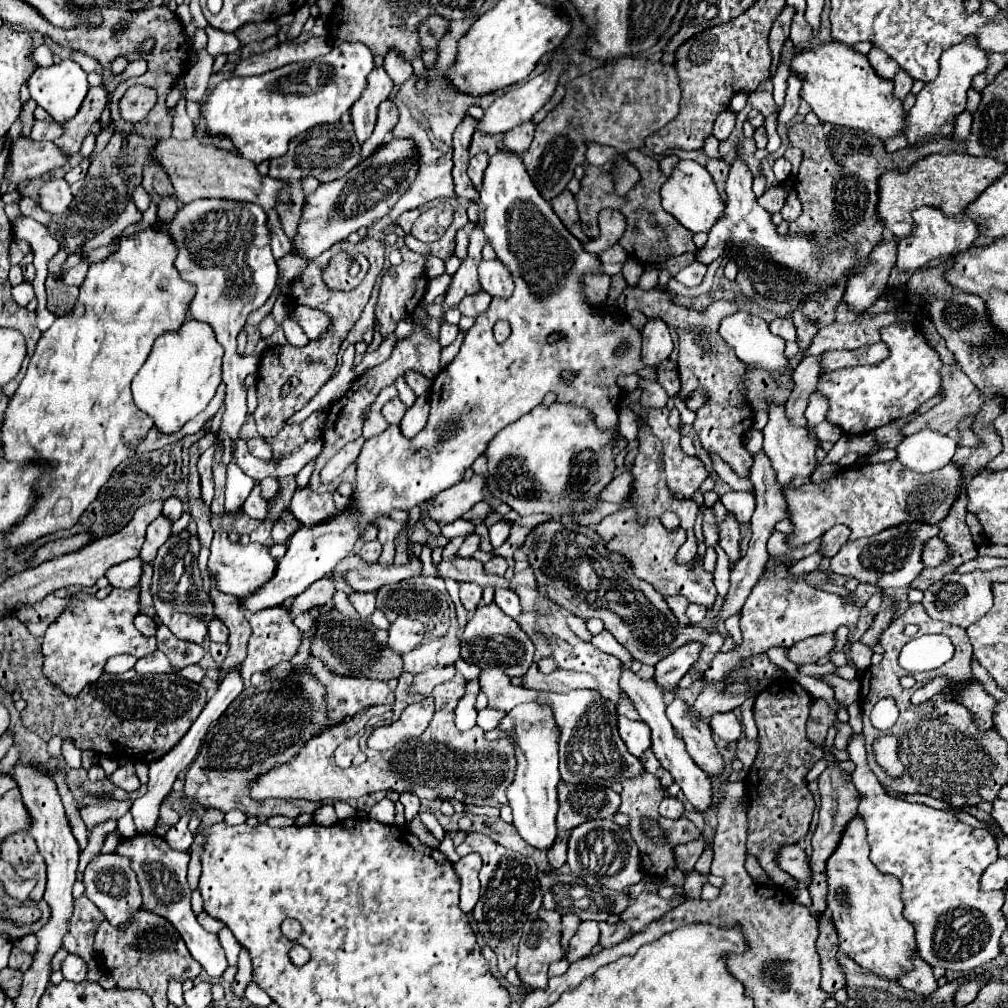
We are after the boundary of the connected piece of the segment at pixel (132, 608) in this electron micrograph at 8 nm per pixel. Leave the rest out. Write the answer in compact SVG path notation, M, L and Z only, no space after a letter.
M139 587L113 589L105 599L87 593L77 593L75 599L43 635L43 675L69 697L79 697L87 685L95 683L109 657L121 653L145 657L157 649L155 637L145 637L133 625L133 617L139 613Z

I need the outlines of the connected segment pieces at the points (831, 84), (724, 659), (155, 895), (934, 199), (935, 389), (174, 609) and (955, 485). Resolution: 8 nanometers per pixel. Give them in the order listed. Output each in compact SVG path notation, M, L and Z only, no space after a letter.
M833 41L801 51L793 57L791 71L801 75L801 97L811 105L821 121L849 129L861 129L879 137L883 143L905 135L907 113L903 109L903 101L899 101L893 93L893 81L879 77L875 69L871 69L869 59L853 51L849 45Z
M769 561L765 567L767 579L757 583L751 591L751 595L747 597L743 609L741 609L741 633L743 633L743 643L739 649L733 649L729 653L719 653L709 669L705 671L703 679L707 681L705 691L697 697L697 701L693 703L693 713L701 715L705 721L711 719L711 715L715 713L723 713L723 711L733 711L735 707L739 707L745 697L725 697L723 689L729 683L727 675L729 671L745 657L757 655L757 653L765 653L769 647L791 647L793 643L813 637L813 635L823 635L823 633L835 633L841 625L845 627L853 627L859 621L859 613L861 607L857 607L853 601L847 601L839 595L821 591L821 589L813 589L809 585L805 585L801 581L801 577L787 577L787 567Z
M149 833L125 839L117 847L117 853L131 857L131 867L139 877L139 885L141 885L141 893L143 893L143 907L169 919L175 925L175 929L181 933L187 949L191 951L191 957L207 971L207 975L213 981L221 981L229 963L225 957L225 949L219 943L219 937L213 933L207 933L197 923L197 917L191 909L191 889L187 883L189 853L173 851L161 837L149 835Z
M935 153L919 159L907 171L891 169L879 179L879 205L877 217L885 229L897 237L911 233L911 211L925 205L941 207L945 215L957 215L965 205L973 203L1007 167L991 157L973 157L959 153Z
M899 321L879 331L891 353L885 361L879 365L837 369L819 377L817 389L831 401L827 421L839 425L847 435L861 435L861 431L873 431L897 417L907 417L941 391L941 357L931 349L917 323Z
M183 529L177 535L171 535L153 561L153 583L151 595L157 609L157 617L163 625L167 625L179 639L201 643L207 635L207 625L213 619L213 603L209 599L207 587L197 569L199 555L199 537L191 535L189 529Z
M893 459L887 463L855 465L845 469L845 473L831 477L823 485L807 483L797 489L783 487L787 519L793 525L793 533L785 535L785 543L789 547L807 545L837 523L843 523L851 529L849 539L869 537L907 521L925 521L935 525L945 519L951 503L957 497L957 491L961 489L959 485L963 485L963 473L953 463L931 473L915 473Z

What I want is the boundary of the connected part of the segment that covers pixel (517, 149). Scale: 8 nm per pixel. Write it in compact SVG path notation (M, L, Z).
M531 121L513 127L511 131L505 133L505 139L501 143L503 151L509 151L513 155L521 155L529 149L531 141L533 141L533 133L535 133L535 125Z

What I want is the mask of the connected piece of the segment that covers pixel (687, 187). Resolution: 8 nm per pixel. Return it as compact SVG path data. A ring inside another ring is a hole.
M689 159L679 161L673 167L673 173L661 187L661 199L663 199L663 209L693 233L709 231L717 223L719 215L723 213L723 199L719 197L715 181L711 179L709 171L697 161L689 161Z

